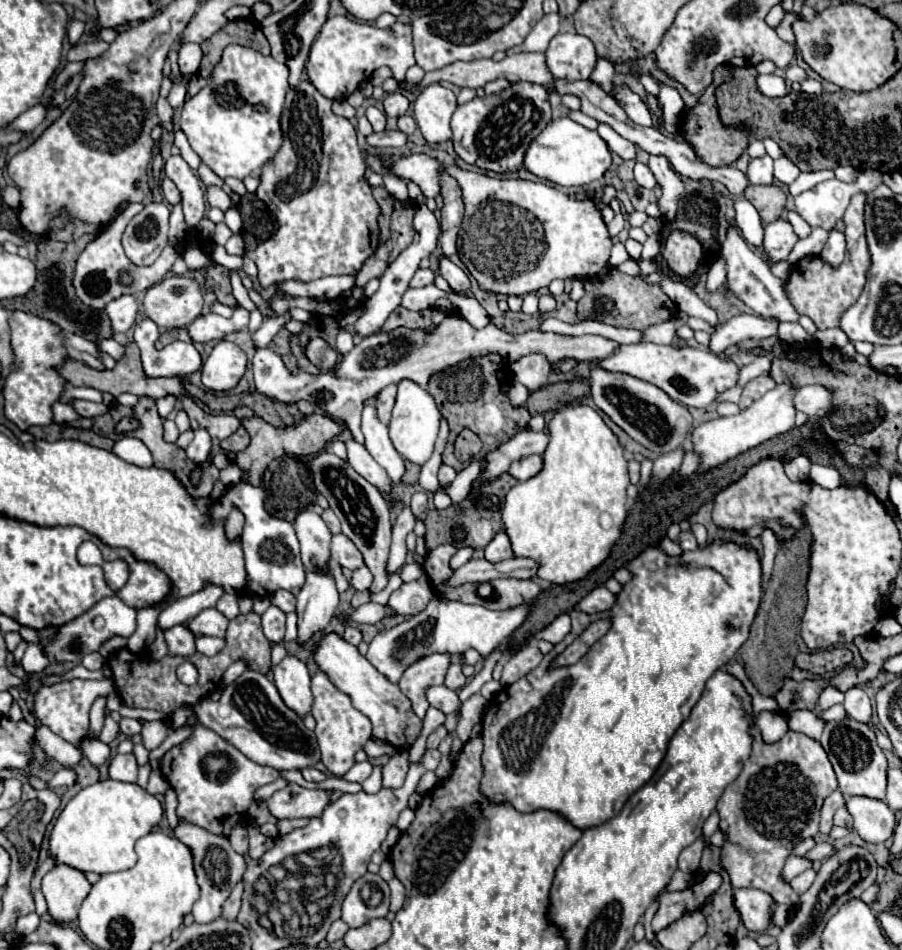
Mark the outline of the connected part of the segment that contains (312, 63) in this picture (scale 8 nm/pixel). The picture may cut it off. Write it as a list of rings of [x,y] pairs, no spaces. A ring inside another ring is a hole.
[[[333,16],[325,22],[311,46],[307,60],[307,74],[313,86],[327,98],[343,100],[359,88],[377,68],[389,66],[397,82],[405,82],[405,72],[415,66],[411,24],[395,22],[389,28],[377,28],[367,22],[355,22],[347,16]]]

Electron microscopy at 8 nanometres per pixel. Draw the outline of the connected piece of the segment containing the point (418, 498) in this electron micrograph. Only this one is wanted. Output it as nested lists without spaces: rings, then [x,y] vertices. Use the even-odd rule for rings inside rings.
[[[425,492],[413,494],[413,498],[411,498],[411,510],[415,512],[417,518],[427,510],[427,494]]]

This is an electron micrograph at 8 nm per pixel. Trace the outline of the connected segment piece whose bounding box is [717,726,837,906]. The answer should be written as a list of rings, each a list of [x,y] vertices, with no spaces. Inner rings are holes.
[[[757,726],[751,728],[751,734],[755,738],[753,752],[751,752],[749,760],[745,762],[737,780],[725,788],[725,792],[717,804],[717,812],[721,816],[719,828],[723,830],[727,840],[743,846],[745,860],[743,860],[743,864],[723,864],[723,866],[729,870],[731,884],[735,888],[759,888],[763,892],[769,892],[777,904],[795,906],[799,898],[791,890],[789,884],[781,882],[781,868],[783,868],[787,856],[791,854],[791,848],[799,840],[813,838],[819,832],[819,810],[821,810],[823,800],[833,790],[837,790],[837,778],[833,774],[833,766],[825,754],[823,746],[819,742],[811,740],[809,736],[789,730],[779,742],[765,744],[759,738]]]

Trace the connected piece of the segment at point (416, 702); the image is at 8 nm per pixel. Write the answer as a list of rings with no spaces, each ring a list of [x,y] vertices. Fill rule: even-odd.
[[[429,654],[429,658],[419,658],[401,676],[399,688],[411,700],[413,712],[423,720],[430,707],[425,700],[425,690],[433,684],[443,684],[447,668],[451,664],[449,654]]]

